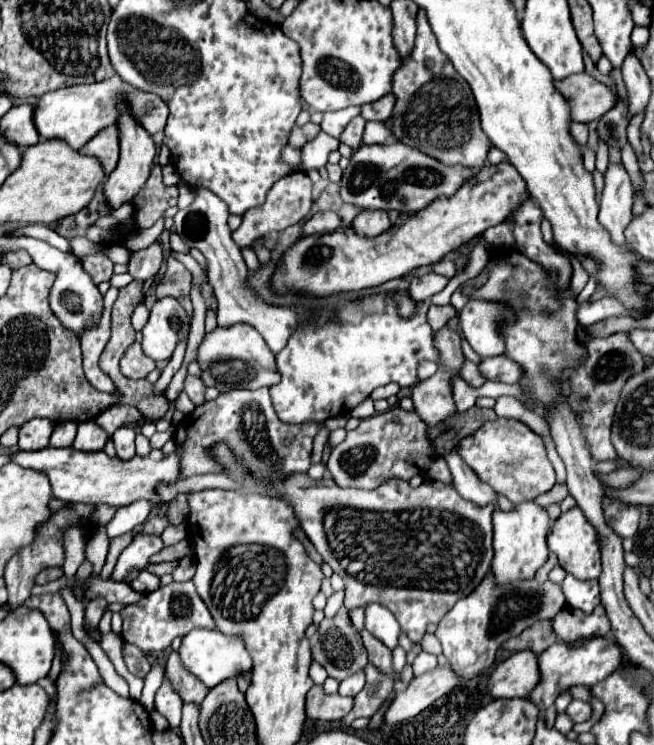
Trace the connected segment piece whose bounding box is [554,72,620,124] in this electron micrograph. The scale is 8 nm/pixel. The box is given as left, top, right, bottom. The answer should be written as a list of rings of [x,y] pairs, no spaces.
[[[584,72],[564,80],[554,80],[554,86],[566,98],[572,110],[572,120],[584,124],[598,120],[598,116],[606,114],[620,100],[618,94],[614,94],[608,86]]]

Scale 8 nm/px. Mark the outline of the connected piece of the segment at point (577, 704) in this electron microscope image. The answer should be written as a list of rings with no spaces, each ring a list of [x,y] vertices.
[[[572,700],[566,714],[572,718],[572,722],[586,722],[592,716],[592,708],[586,702],[580,700]]]

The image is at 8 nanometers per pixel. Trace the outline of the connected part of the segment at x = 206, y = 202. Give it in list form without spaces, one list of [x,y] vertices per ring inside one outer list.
[[[198,188],[194,202],[186,210],[178,210],[178,214],[174,216],[174,226],[176,232],[182,236],[182,240],[186,240],[188,246],[198,248],[206,258],[208,280],[218,298],[218,326],[228,328],[234,326],[236,322],[246,322],[254,326],[264,336],[270,350],[278,354],[292,336],[294,326],[298,326],[298,316],[288,308],[262,302],[262,298],[256,292],[246,288],[248,268],[244,264],[240,248],[234,244],[230,236],[232,232],[228,228],[228,216],[230,214],[226,204],[216,194],[212,194],[206,188]]]

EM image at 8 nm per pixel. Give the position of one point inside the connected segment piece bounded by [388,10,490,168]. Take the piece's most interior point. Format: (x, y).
(435, 112)

